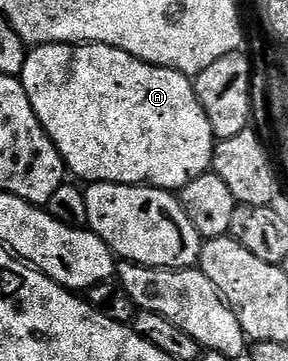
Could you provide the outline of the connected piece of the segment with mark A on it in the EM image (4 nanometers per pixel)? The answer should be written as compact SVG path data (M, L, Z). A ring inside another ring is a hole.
M35 45L25 54L25 63L20 76L23 87L27 91L27 99L31 99L31 107L39 119L39 123L47 131L47 135L55 143L55 147L65 160L66 170L73 173L85 183L115 183L116 185L148 185L154 189L168 189L180 191L191 179L210 172L213 164L213 147L215 138L211 131L211 123L203 111L203 107L197 98L197 92L193 90L193 81L185 74L174 69L164 69L151 63L143 63L127 51L119 51L115 47L106 45Z

